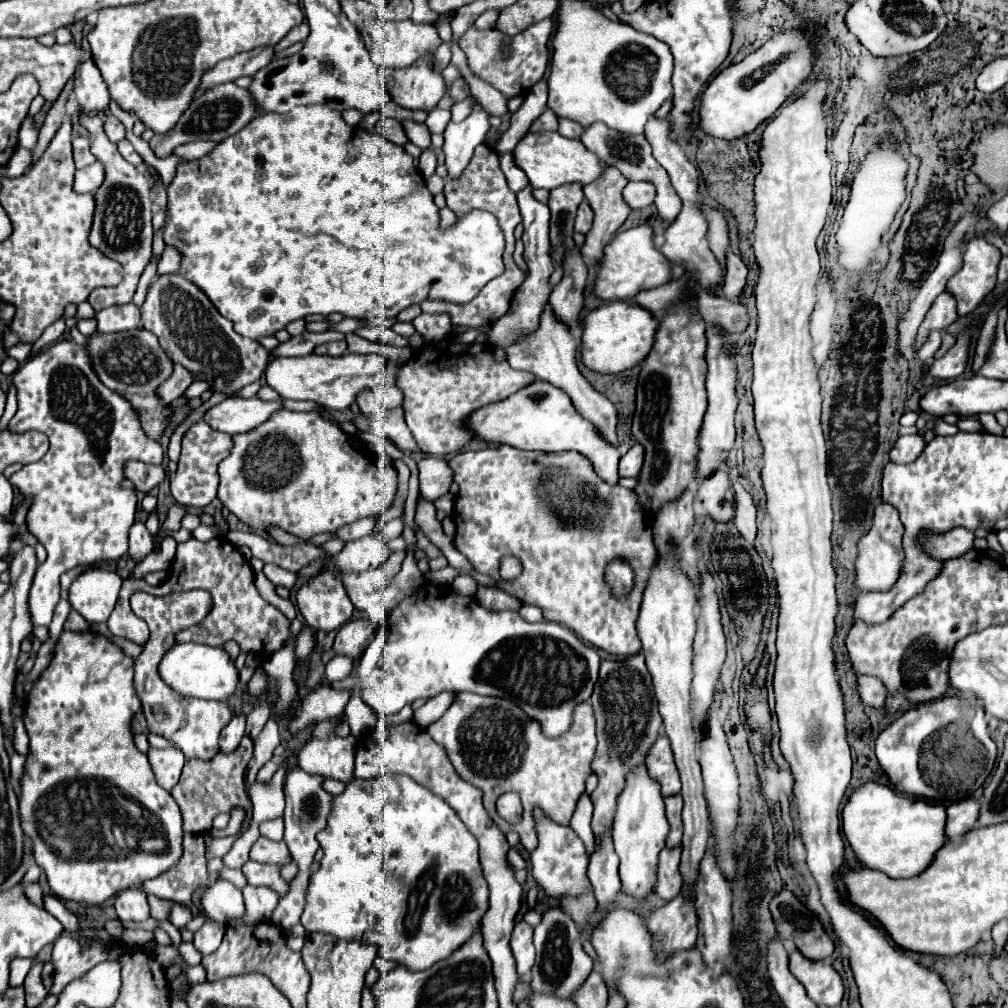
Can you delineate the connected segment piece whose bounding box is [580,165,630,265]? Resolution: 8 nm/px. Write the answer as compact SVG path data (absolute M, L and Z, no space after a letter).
M606 165L604 169L604 175L600 175L600 179L596 179L594 183L590 183L588 187L584 187L584 195L594 211L594 225L592 229L588 231L586 235L586 243L582 245L580 253L586 255L588 259L592 259L594 265L598 265L602 261L602 255L604 255L604 247L616 237L618 229L622 227L622 223L626 221L628 213L630 213L630 207L626 205L624 197L622 197L622 189L626 187L628 179L624 175L620 175L620 171L616 171L616 167L610 167Z

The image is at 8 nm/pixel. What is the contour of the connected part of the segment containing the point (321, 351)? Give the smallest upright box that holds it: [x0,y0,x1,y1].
[314,341,346,357]

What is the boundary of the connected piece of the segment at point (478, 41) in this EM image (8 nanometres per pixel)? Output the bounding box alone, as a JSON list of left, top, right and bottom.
[460,19,552,99]

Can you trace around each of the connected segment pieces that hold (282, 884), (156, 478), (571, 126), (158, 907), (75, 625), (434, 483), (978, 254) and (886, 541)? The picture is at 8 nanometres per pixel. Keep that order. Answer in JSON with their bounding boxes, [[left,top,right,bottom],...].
[[242,860,288,897],[126,461,166,493],[560,119,584,137],[148,895,172,921],[64,611,88,631],[418,457,452,501],[946,237,1002,317],[854,503,904,591]]

